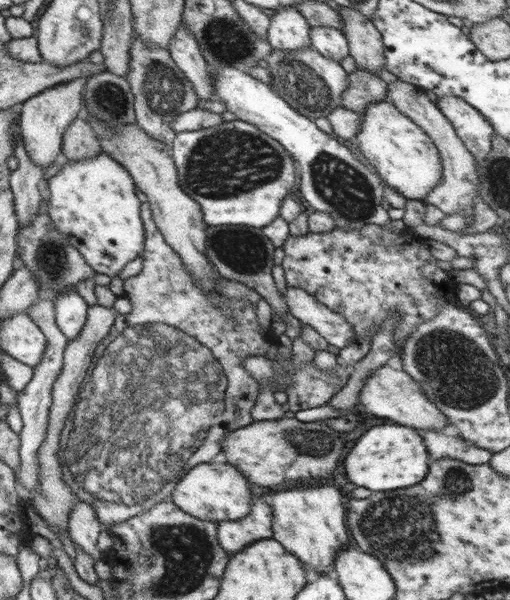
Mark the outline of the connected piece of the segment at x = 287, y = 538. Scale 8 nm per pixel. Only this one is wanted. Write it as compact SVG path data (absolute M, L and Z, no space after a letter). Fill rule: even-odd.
M326 482L303 485L302 488L276 491L267 494L272 505L273 539L286 551L304 563L307 573L334 577L334 563L338 553L349 544L346 533L346 504L334 486Z

